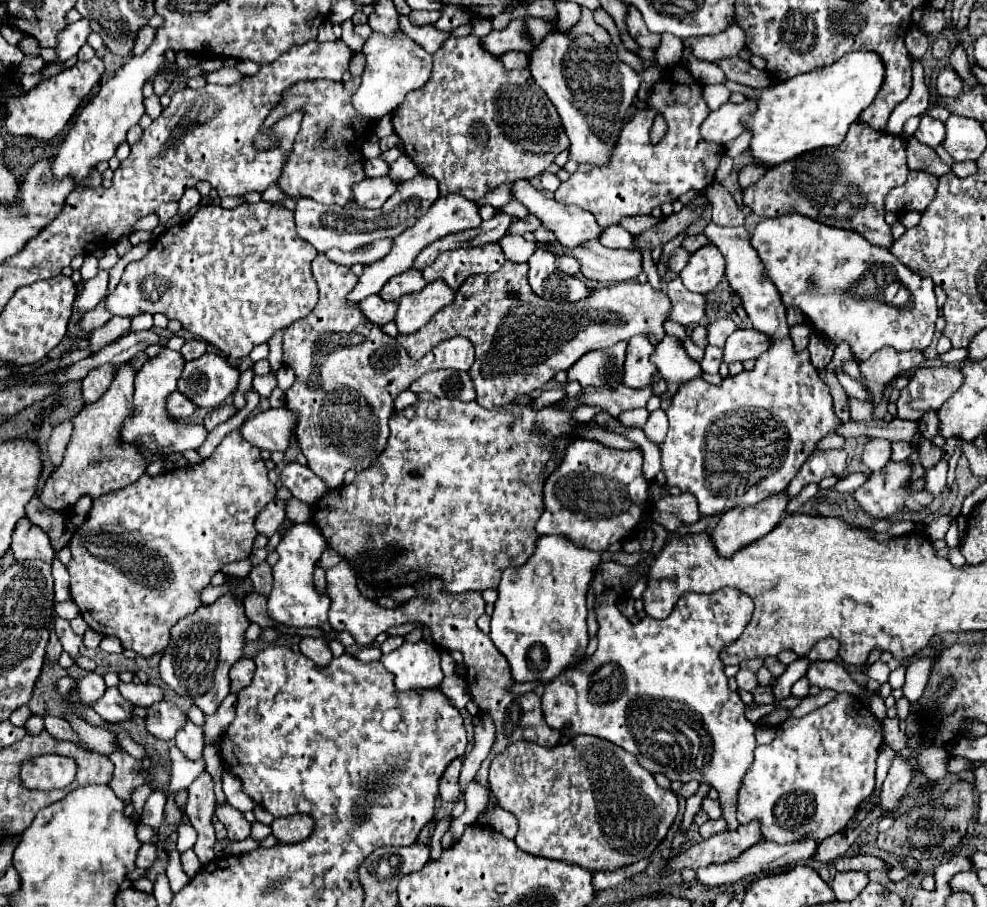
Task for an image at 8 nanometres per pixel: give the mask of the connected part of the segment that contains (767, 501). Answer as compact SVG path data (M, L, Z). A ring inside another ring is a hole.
M786 490L782 492L776 492L776 494L770 494L768 498L764 498L762 502L754 504L754 506L738 506L734 510L728 510L722 514L722 520L718 522L718 526L712 530L712 540L718 548L718 554L724 554L724 556L732 556L734 552L738 552L742 546L748 546L750 542L766 536L782 518L784 510L786 510L786 504L788 504L788 494Z

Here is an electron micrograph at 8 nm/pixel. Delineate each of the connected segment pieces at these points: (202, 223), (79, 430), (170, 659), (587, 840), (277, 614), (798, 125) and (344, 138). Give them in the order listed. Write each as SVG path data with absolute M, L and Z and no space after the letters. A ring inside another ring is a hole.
M258 202L240 204L232 210L208 204L194 218L166 228L152 242L150 252L126 266L120 284L106 298L112 316L134 318L138 314L164 314L178 320L188 332L220 348L230 358L242 358L254 346L268 342L276 330L308 316L318 302L318 288L310 264L318 252L296 234L294 216L284 206Z
M122 364L118 368L116 378L112 380L106 394L94 402L84 406L84 410L74 416L74 432L70 438L70 444L66 448L62 464L52 472L52 476L46 480L44 490L40 494L40 500L44 506L66 512L80 496L88 494L92 498L98 498L106 492L120 490L128 484L132 484L138 476L146 472L146 460L136 444L126 444L120 438L120 430L126 418L134 416L134 370L130 364Z
M226 578L230 592L220 596L214 604L200 606L196 612L180 618L170 628L170 642L160 658L160 678L182 696L182 692L192 692L194 704L206 712L214 714L220 702L230 694L228 672L236 660L240 660L244 650L244 634L250 620L244 614L244 578Z
M576 736L568 744L558 744L554 748L514 742L492 760L490 786L500 808L512 812L520 820L514 838L520 850L590 872L616 870L648 858L664 840L678 814L678 798L672 790L660 788L654 776L642 768L630 752L596 736Z
M294 524L286 536L280 540L276 552L280 554L280 560L272 566L272 592L268 596L268 614L276 622L282 622L286 626L296 626L296 628L308 628L308 626L324 626L328 620L328 610L330 610L330 598L328 594L318 594L314 588L312 572L314 566L324 550L322 534L306 524Z
M850 52L828 68L798 74L764 90L752 90L736 82L728 82L726 86L732 92L744 94L746 100L756 102L756 112L744 114L742 126L752 132L750 154L754 162L764 168L774 168L782 162L794 160L800 154L842 144L850 124L858 120L860 112L870 106L878 94L882 78L884 66L878 54Z
M350 78L348 82L296 82L292 88L282 94L280 104L264 120L258 136L254 138L256 150L270 150L278 146L278 140L272 136L272 128L284 116L302 110L302 126L294 140L294 146L286 158L282 174L278 178L278 188L286 198L312 198L322 204L346 206L352 200L352 186L366 178L364 174L364 156L362 142L368 136L368 118L362 118L350 102L352 94L358 90L360 78Z

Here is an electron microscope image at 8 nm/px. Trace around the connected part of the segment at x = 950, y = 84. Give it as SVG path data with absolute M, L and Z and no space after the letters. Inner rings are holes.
M946 66L944 70L940 70L938 78L936 78L936 90L942 96L958 96L964 88L962 78L956 74L956 70L952 66Z

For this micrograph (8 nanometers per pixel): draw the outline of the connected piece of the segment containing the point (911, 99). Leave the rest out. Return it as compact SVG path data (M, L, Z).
M912 60L912 72L914 72L914 84L912 84L912 92L910 96L900 102L894 112L890 114L888 120L888 132L894 136L902 134L902 124L910 118L910 116L918 116L918 114L926 114L928 106L930 106L930 90L924 84L924 72L922 72L922 64L918 60Z

